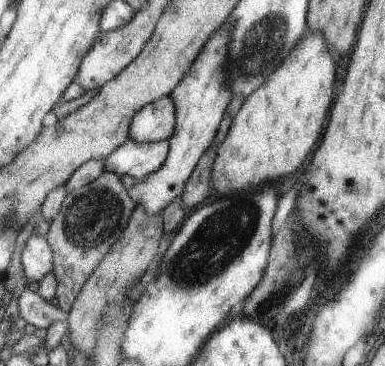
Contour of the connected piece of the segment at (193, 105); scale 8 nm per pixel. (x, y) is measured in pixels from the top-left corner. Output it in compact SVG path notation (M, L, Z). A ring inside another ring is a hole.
M227 20L209 37L183 80L170 94L175 104L176 122L173 134L169 138L168 158L159 169L128 188L132 199L136 204L141 204L149 216L163 213L163 210L184 192L189 177L192 176L197 163L204 157L219 130L223 114L232 99L231 90L225 82L227 80L225 66L229 58L229 44L234 26L231 20Z

